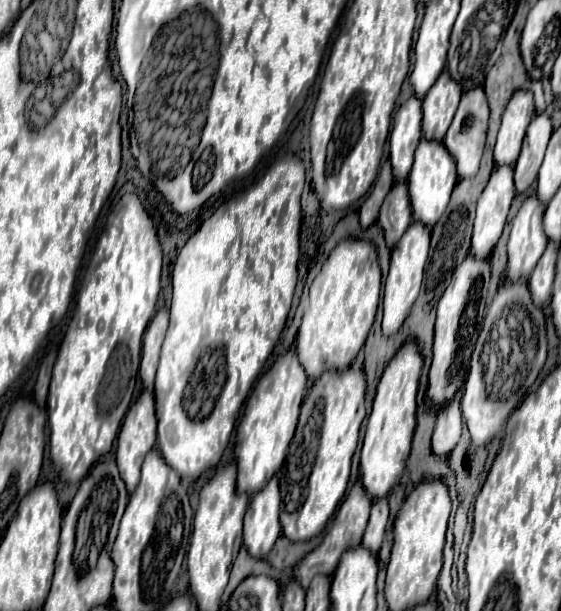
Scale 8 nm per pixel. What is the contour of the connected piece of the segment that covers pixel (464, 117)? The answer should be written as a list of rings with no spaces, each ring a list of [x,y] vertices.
[[[477,86],[475,90],[469,90],[461,96],[459,108],[455,112],[455,118],[447,130],[447,136],[443,140],[443,144],[447,146],[447,150],[453,154],[455,162],[457,162],[457,172],[459,178],[469,178],[477,172],[479,168],[479,160],[483,154],[483,146],[485,146],[485,132],[487,132],[487,120],[489,120],[489,106],[485,100],[485,92],[481,86]]]

